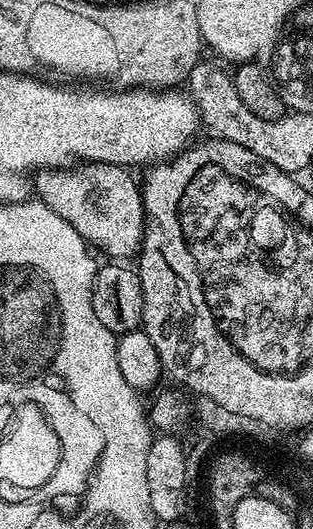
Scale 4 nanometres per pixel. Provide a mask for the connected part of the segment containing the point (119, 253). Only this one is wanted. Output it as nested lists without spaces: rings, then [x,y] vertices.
[[[83,163],[70,169],[38,172],[33,179],[33,191],[57,217],[65,217],[96,252],[104,251],[115,261],[127,261],[130,255],[138,256],[145,226],[143,192],[131,175],[134,174],[128,168],[112,163]]]

